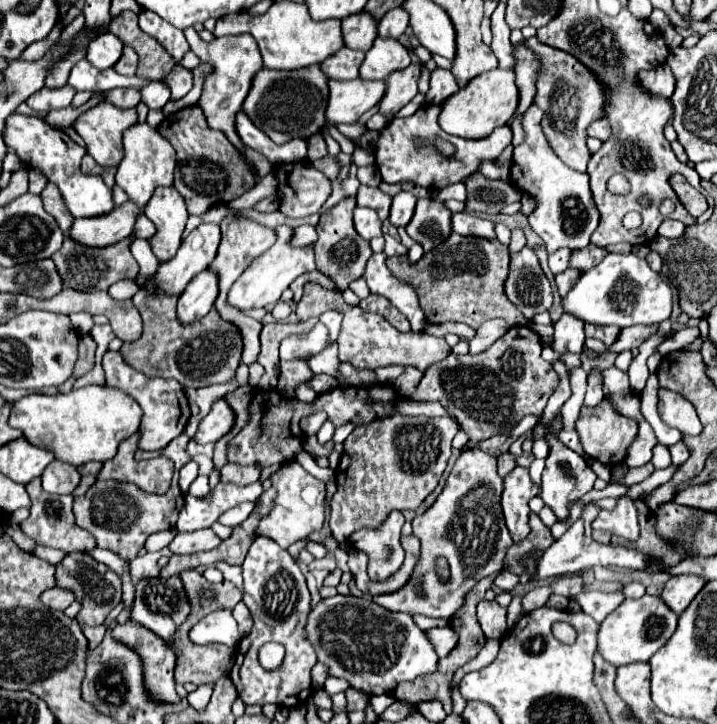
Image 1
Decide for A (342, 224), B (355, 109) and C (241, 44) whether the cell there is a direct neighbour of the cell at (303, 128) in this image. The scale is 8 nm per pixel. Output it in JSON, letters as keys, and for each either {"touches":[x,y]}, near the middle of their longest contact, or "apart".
{"A":"apart","B":{"touches":[327,99]},"C":{"touches":[250,87]}}

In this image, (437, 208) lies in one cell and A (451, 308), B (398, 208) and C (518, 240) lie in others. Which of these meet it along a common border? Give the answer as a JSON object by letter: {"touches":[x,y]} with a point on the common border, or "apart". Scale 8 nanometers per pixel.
{"A":{"touches":[438,244]},"B":{"touches":[413,213]},"C":"apart"}

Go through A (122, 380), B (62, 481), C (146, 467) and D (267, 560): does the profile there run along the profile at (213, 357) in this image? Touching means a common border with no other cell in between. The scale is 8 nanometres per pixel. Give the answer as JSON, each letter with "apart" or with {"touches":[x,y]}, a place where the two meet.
{"A":{"touches":[148,374]},"B":"apart","C":"apart","D":"apart"}

